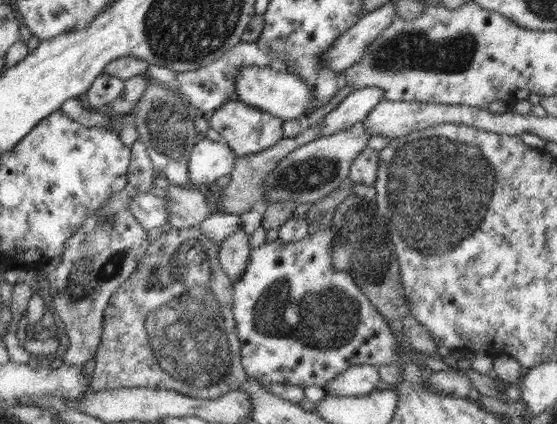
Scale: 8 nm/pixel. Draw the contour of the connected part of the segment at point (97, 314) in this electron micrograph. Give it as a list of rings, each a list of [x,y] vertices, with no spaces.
[[[136,140],[130,147],[131,157],[127,185],[114,193],[106,204],[66,241],[57,268],[49,273],[50,294],[57,322],[66,330],[70,345],[63,356],[65,365],[85,365],[96,355],[101,343],[104,311],[111,294],[135,271],[150,246],[148,230],[130,212],[130,205],[138,193],[151,192],[153,179],[158,175],[145,146]]]

